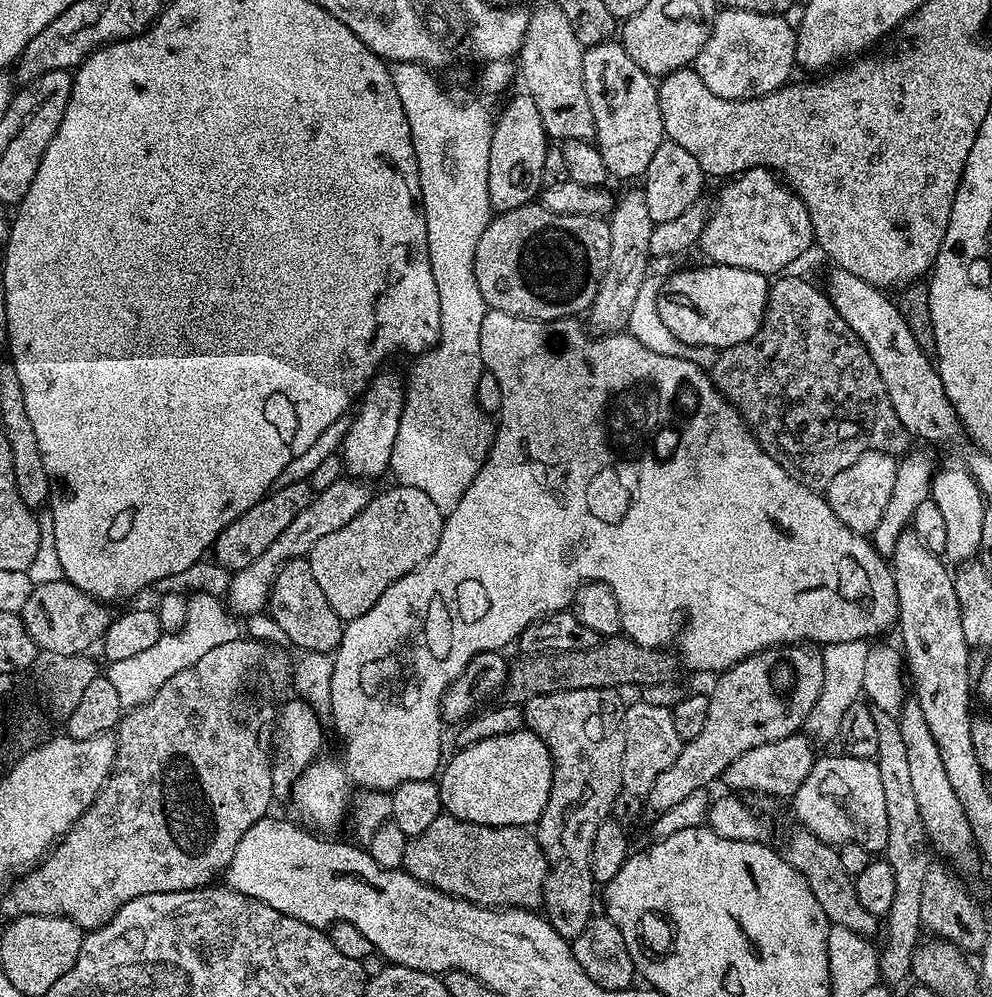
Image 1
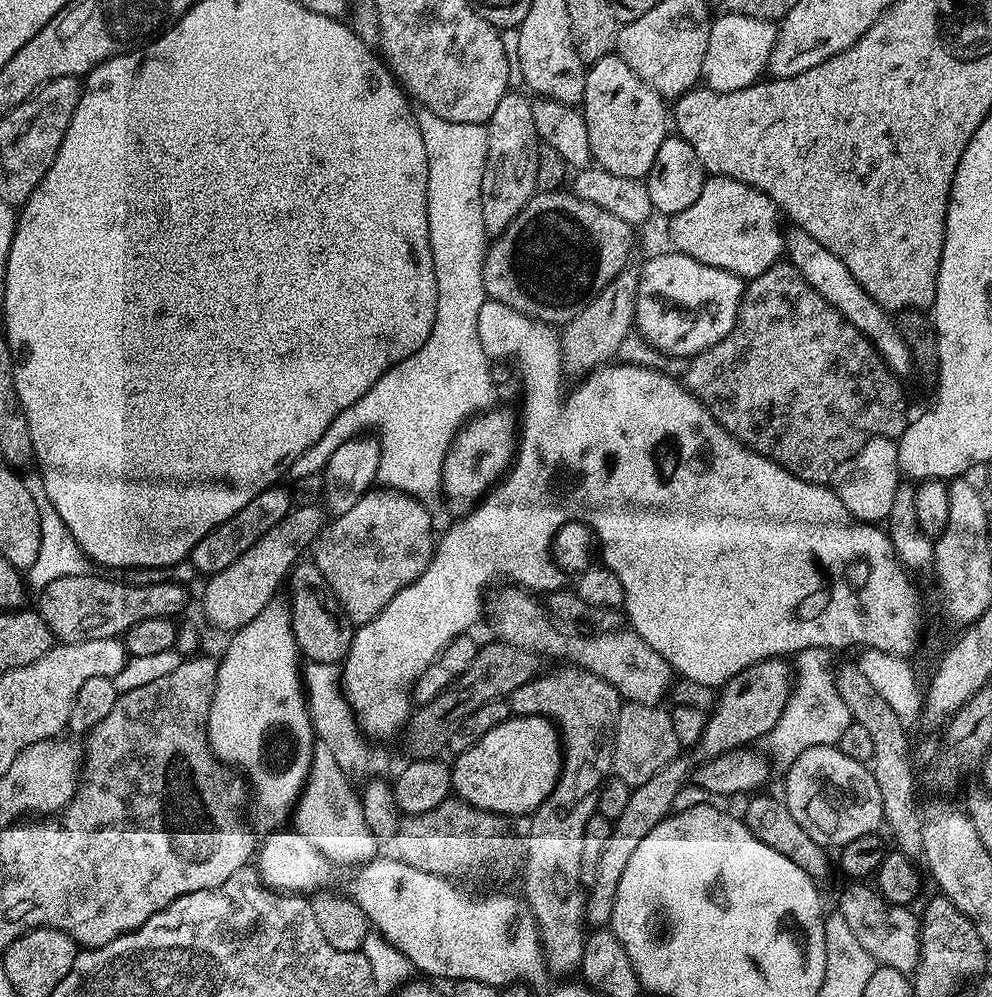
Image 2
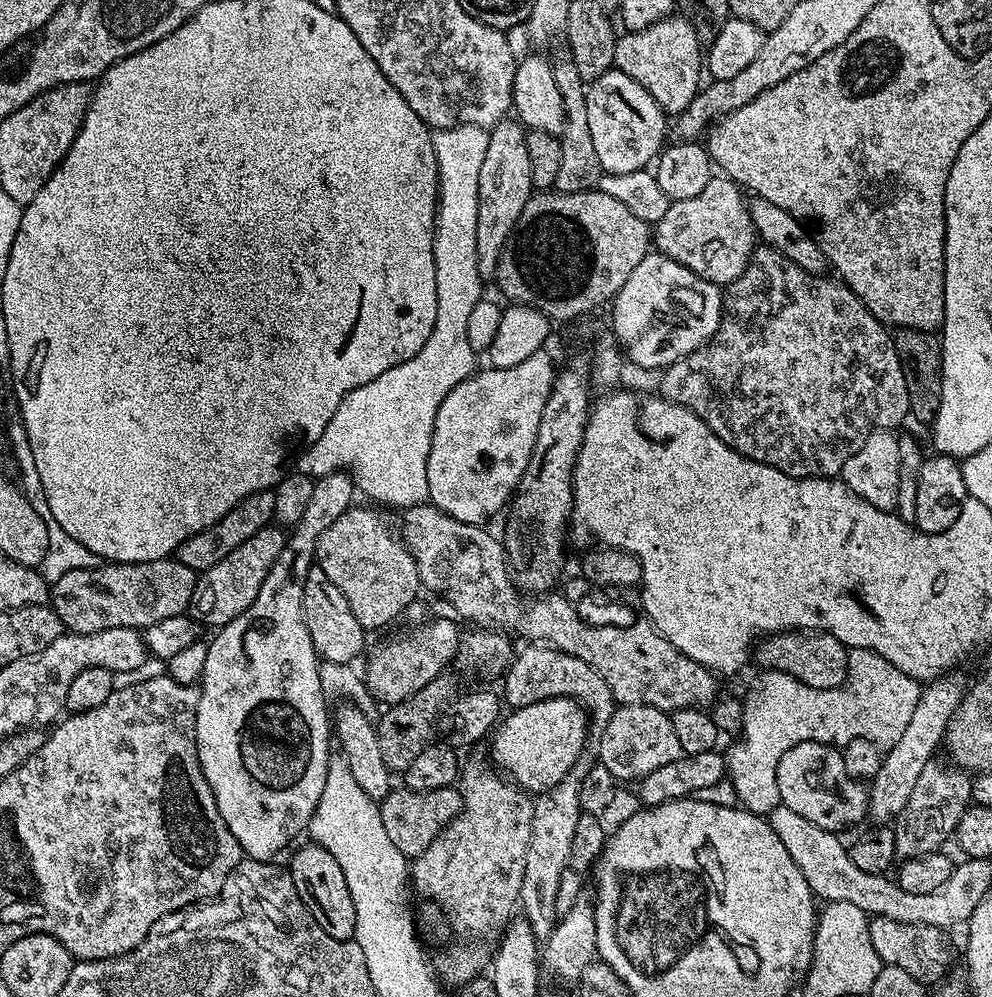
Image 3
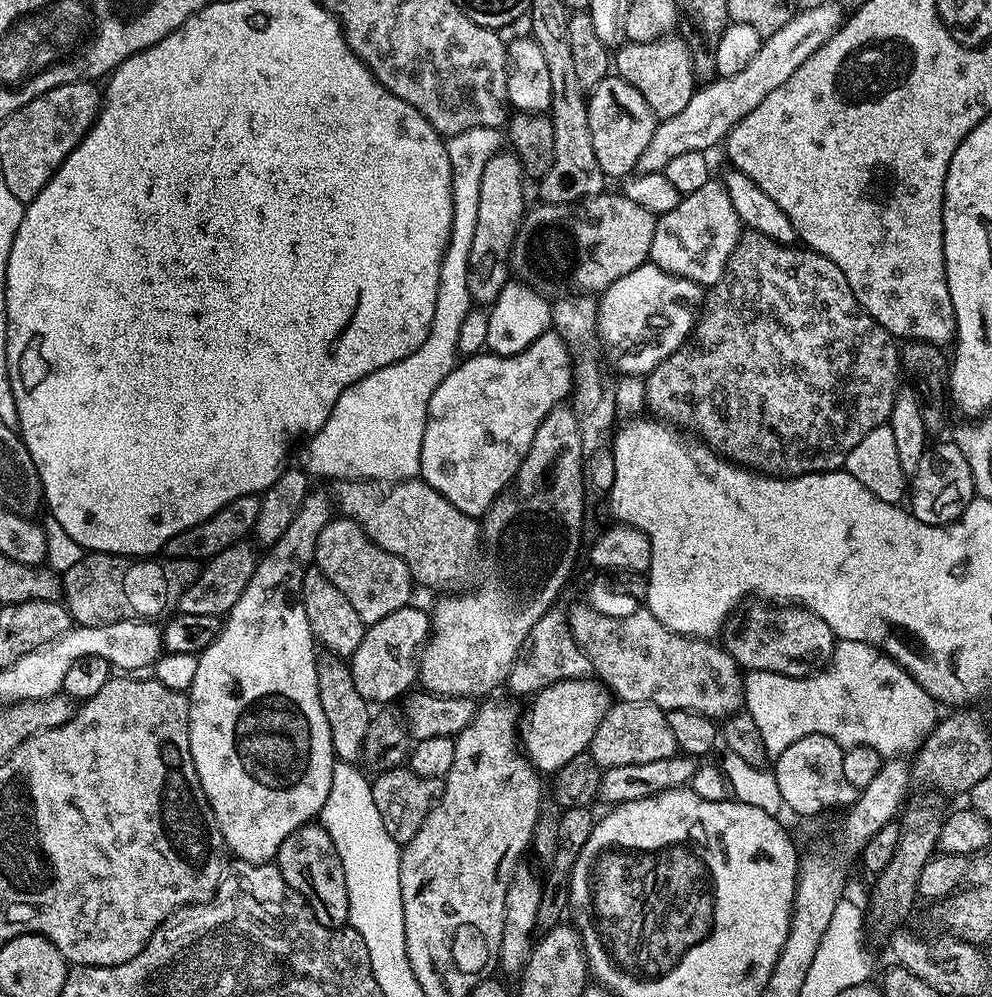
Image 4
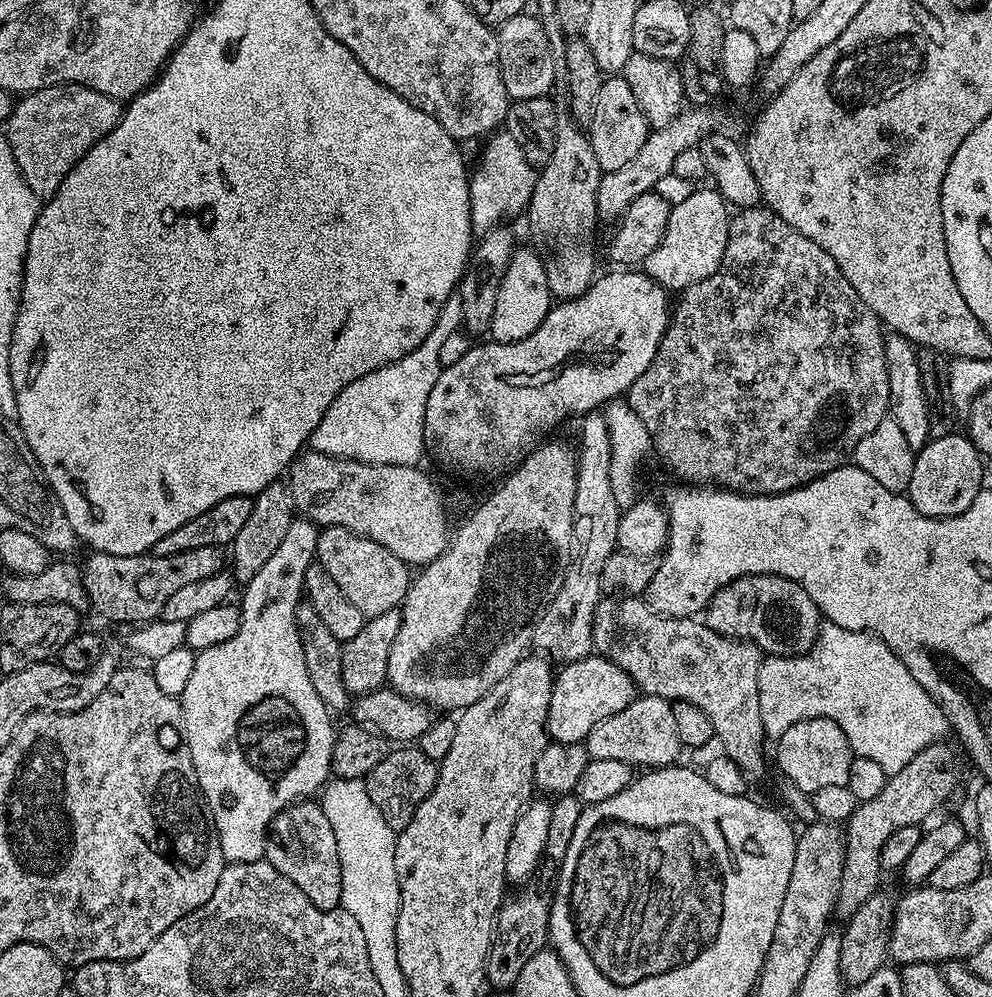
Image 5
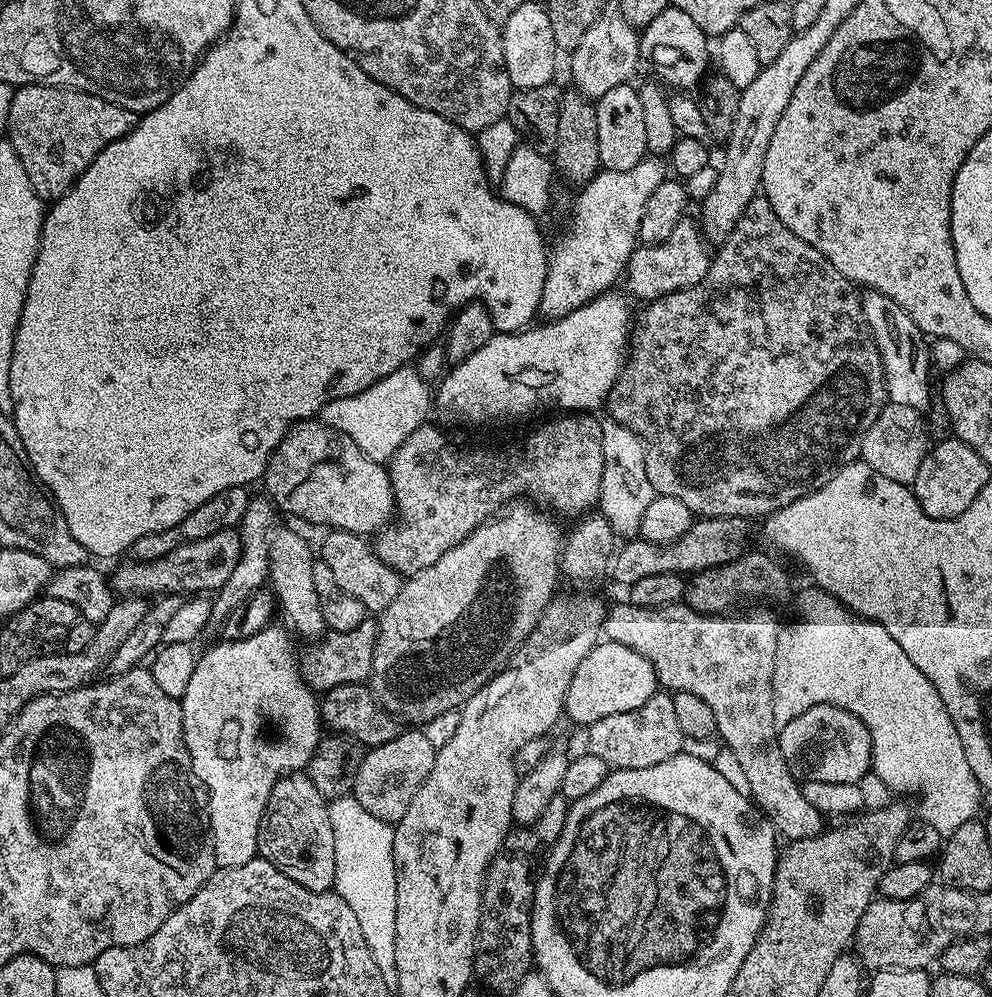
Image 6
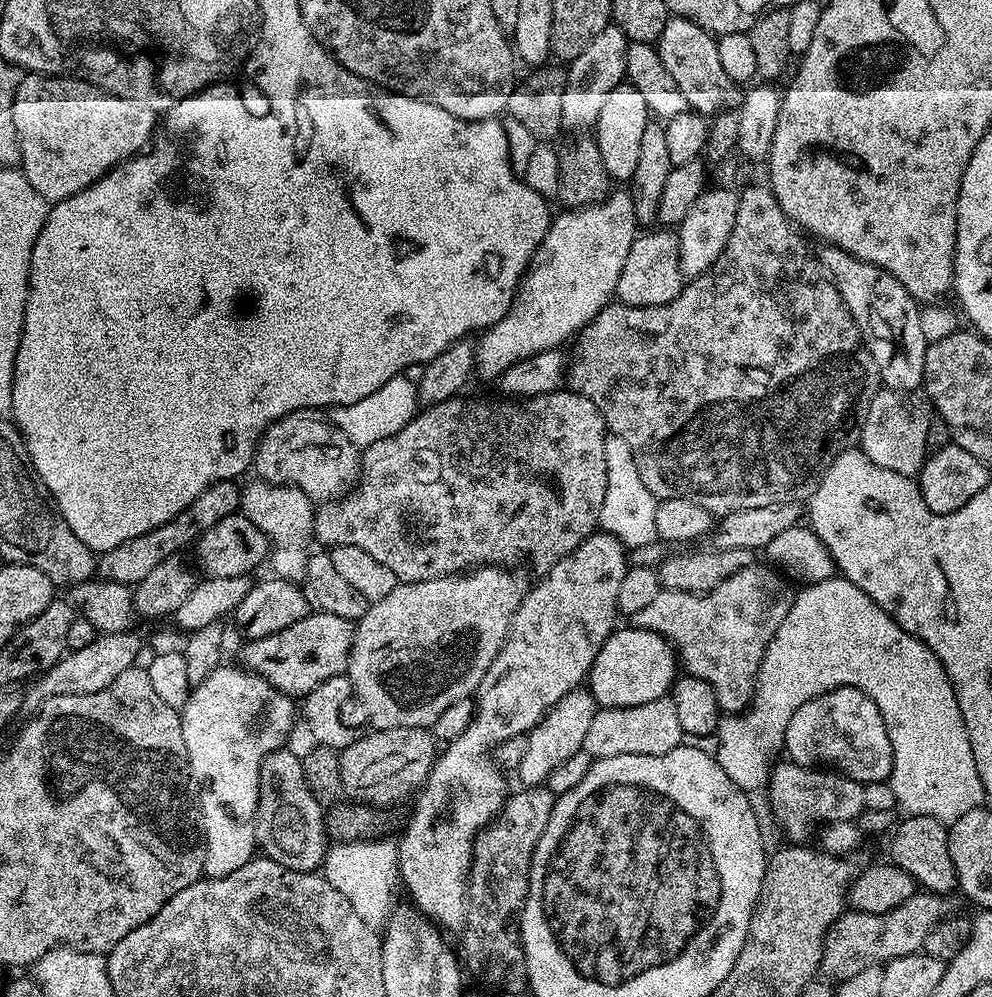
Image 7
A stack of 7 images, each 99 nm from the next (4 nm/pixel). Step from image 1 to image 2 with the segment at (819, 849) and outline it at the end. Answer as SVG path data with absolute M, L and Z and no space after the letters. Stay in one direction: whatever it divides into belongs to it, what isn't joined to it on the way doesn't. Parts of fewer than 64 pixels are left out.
M848 882L840 892L838 914L846 918L854 938L874 958L877 965L893 968L905 974L915 973L920 962L920 921L911 907L890 904L875 887L864 882Z

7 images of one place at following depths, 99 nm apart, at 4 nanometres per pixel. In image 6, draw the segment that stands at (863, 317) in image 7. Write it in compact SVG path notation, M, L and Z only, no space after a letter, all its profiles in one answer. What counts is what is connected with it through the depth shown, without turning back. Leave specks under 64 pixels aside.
M875 290L865 291L860 305L864 311L864 320L872 332L872 341L876 343L882 358L888 400L923 413L928 406L928 397L934 391L933 385L928 385L934 377L934 369L930 363L930 344L924 332L918 330L918 326L914 326L914 318L910 318L910 314L906 314L898 302L886 298L886 294Z

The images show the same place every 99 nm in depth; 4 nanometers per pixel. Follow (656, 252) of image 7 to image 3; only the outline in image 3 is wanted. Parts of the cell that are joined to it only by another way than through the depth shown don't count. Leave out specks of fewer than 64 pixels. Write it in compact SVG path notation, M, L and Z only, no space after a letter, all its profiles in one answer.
M723 174L713 175L712 180L706 182L704 189L699 194L694 194L694 198L671 201L669 209L654 224L655 251L686 266L686 270L694 270L698 278L706 278L706 282L714 282L721 286L733 284L740 277L757 247L758 237L754 230L754 222L748 213L748 200L745 193L740 185Z

